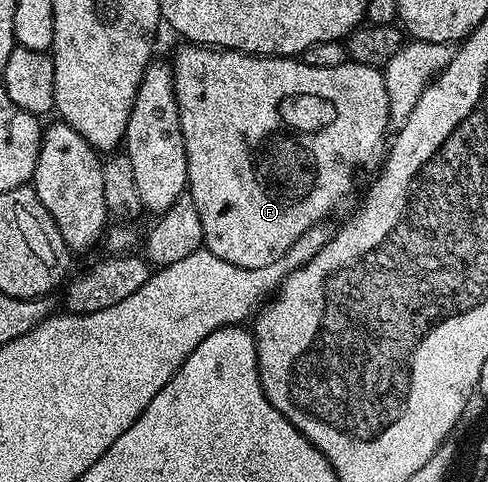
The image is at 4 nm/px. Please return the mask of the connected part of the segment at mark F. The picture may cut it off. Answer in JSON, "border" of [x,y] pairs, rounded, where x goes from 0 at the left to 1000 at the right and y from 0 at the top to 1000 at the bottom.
{"border":[[[420,91],[371,93],[375,100],[352,122],[357,143],[357,193],[361,220],[369,228],[369,270],[377,278],[377,311],[385,328],[385,405],[408,438],[416,469],[414,504],[443,535],[475,544],[494,556],[531,556],[564,548],[594,521],[641,465],[662,463],[668,446],[725,390],[725,371],[748,349],[773,351],[787,332],[787,309],[795,299],[791,263],[803,257],[795,228],[795,187],[787,178],[783,149],[762,137],[711,129],[697,137],[631,137],[600,116],[510,116],[504,108],[477,108],[471,100],[424,100]]]}

